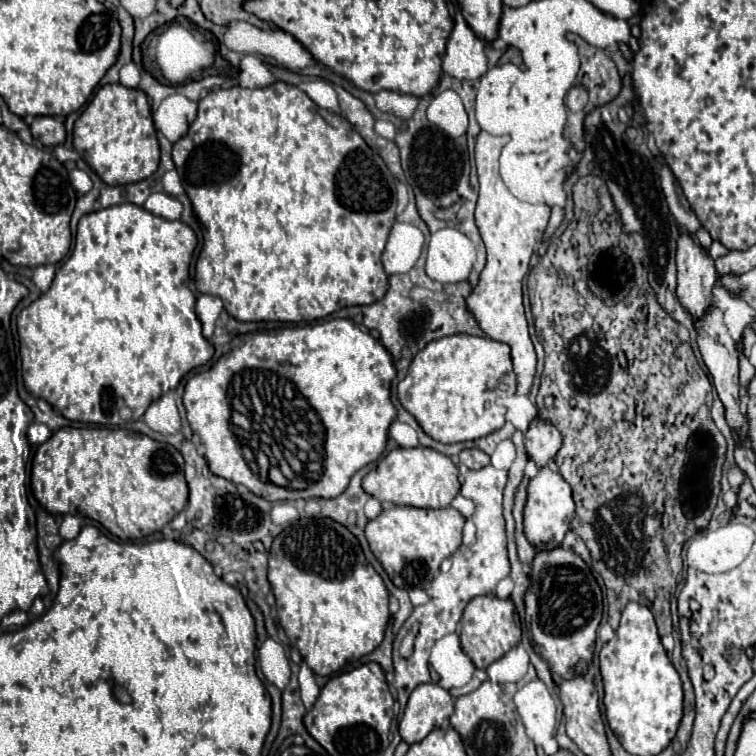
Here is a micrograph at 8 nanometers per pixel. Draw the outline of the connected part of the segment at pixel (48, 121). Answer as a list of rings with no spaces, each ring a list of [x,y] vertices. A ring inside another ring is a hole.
[[[34,117],[30,125],[32,137],[42,145],[62,145],[66,139],[64,125],[56,117]]]

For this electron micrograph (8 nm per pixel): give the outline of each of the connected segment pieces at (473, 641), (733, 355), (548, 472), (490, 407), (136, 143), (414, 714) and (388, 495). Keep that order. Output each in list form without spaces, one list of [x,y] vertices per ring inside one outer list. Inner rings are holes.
[[[494,595],[474,597],[460,621],[460,645],[478,669],[486,669],[490,663],[500,659],[521,640],[520,619],[515,604],[510,599],[498,599]]]
[[[712,305],[704,311],[704,315],[694,321],[694,327],[696,327],[696,333],[698,333],[698,347],[700,347],[700,355],[708,367],[708,371],[712,373],[714,377],[714,387],[726,407],[726,421],[732,429],[738,429],[744,433],[746,437],[746,425],[748,425],[748,419],[742,415],[742,409],[740,409],[740,399],[738,399],[738,349],[736,349],[736,341],[728,335],[728,329],[724,325],[724,319],[722,319],[722,311]]]
[[[540,467],[538,475],[530,479],[528,483],[528,497],[524,507],[524,533],[528,541],[538,549],[558,547],[570,529],[570,519],[574,515],[574,503],[572,503],[572,491],[570,485],[564,481],[564,477],[552,469],[552,467]]]
[[[450,335],[428,343],[410,363],[408,375],[398,383],[398,399],[402,407],[418,421],[426,435],[440,443],[464,443],[476,441],[498,431],[504,425],[506,407],[498,403],[502,395],[516,393],[516,375],[512,371],[512,361],[508,359],[508,347],[496,343],[488,337],[474,335]]]
[[[102,85],[74,123],[74,149],[108,185],[136,183],[158,169],[160,147],[144,91],[124,85]]]
[[[438,683],[418,685],[412,691],[400,719],[400,735],[408,745],[418,743],[432,729],[440,727],[442,721],[448,719],[452,713],[454,699],[448,689],[440,687]]]
[[[412,447],[412,449],[394,449],[390,451],[364,479],[362,489],[376,497],[380,503],[394,503],[406,507],[420,509],[444,509],[460,491],[458,467],[452,463],[448,455],[442,455],[428,447]]]

